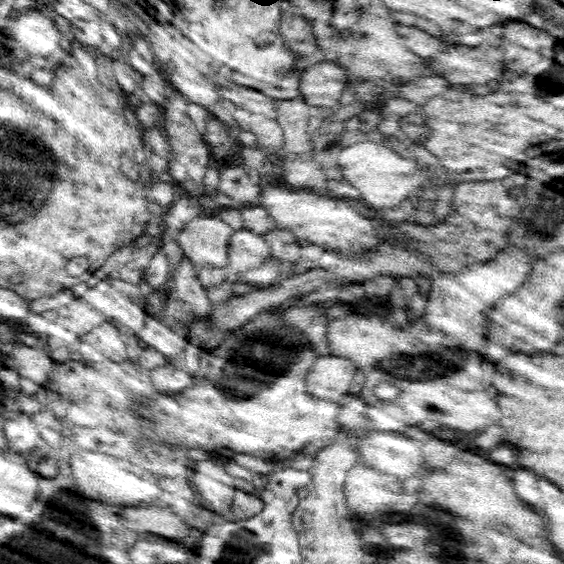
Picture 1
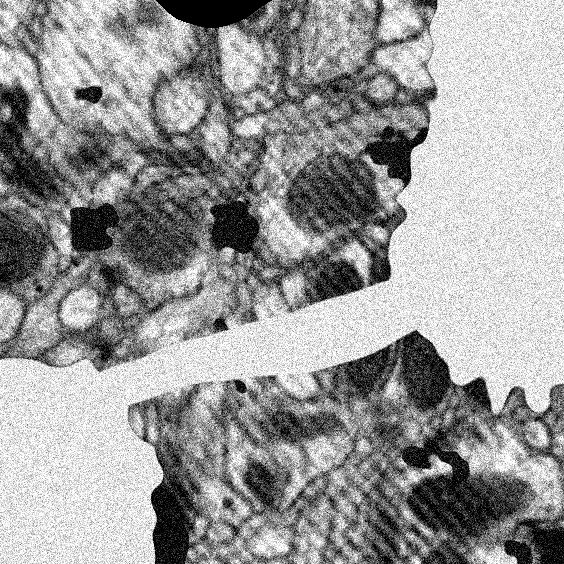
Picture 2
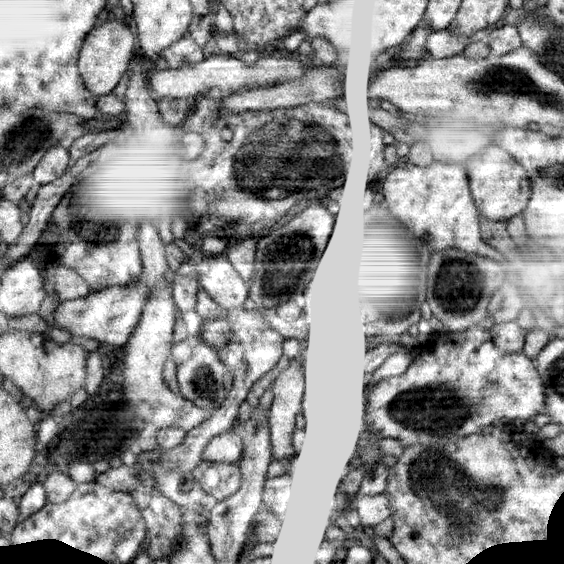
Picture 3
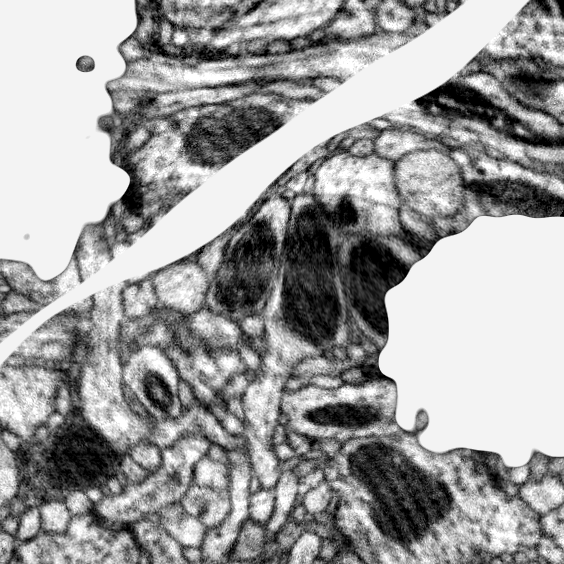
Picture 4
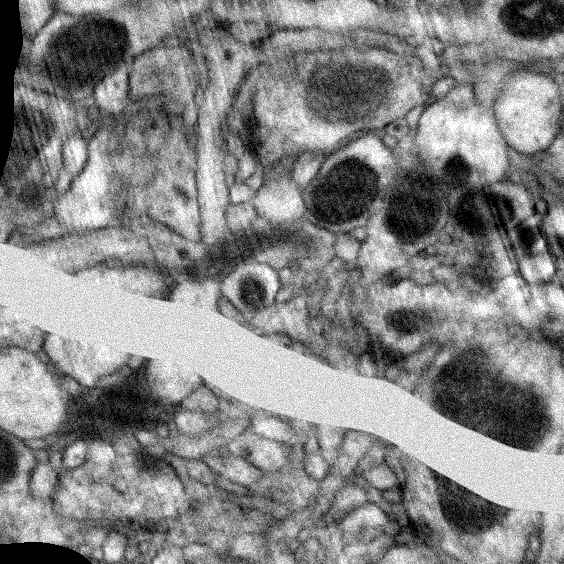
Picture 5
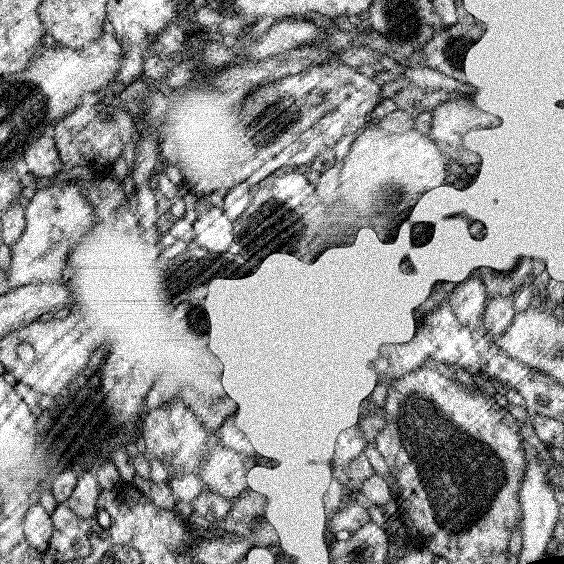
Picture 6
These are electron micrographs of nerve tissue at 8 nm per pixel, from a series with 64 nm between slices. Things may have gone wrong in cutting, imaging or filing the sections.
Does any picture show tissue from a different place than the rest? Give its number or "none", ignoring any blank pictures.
1

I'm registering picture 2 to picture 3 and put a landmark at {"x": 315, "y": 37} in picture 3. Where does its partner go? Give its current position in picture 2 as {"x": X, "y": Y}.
{"x": 374, "y": 76}

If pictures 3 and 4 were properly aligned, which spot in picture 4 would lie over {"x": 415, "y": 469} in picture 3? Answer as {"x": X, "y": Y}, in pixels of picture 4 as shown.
{"x": 354, "y": 460}

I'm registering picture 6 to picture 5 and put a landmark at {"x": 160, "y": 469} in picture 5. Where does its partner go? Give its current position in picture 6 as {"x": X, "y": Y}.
{"x": 132, "y": 497}

